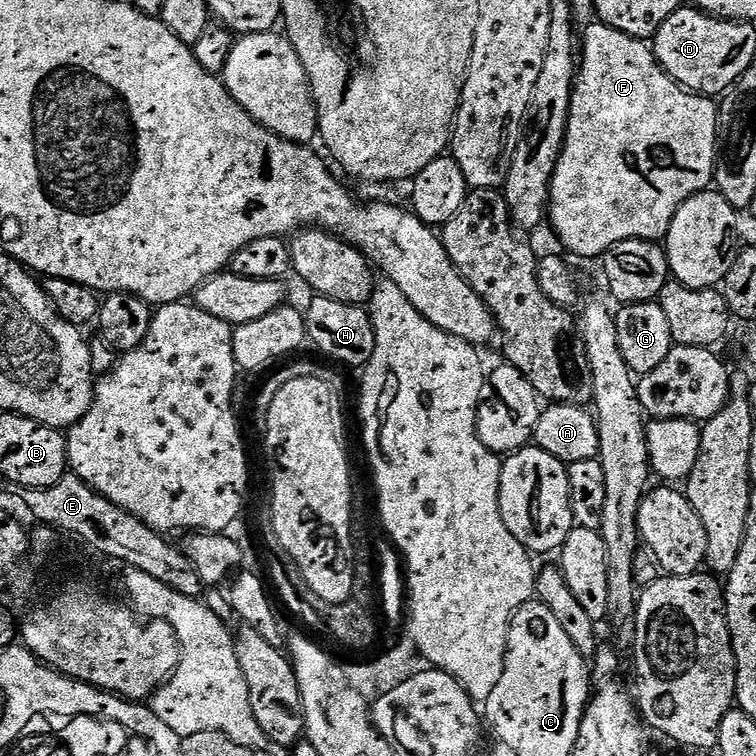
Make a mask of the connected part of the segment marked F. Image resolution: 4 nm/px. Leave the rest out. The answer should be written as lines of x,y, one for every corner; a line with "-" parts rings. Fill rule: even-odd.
593,22
582,32
582,55
578,60
576,83
572,89
572,105
568,115
568,129
564,139
564,149
556,163
552,179
552,197
548,203
547,219
552,220
556,236
576,256
603,257
618,242
623,240
651,240
660,242
667,237
668,227
674,214
691,196
705,191
713,183
716,174
716,157
720,139
720,114
715,99
698,96
689,92
681,84
675,84
664,73
663,66
656,61
656,54
645,41
635,40
632,36
614,30
609,24

